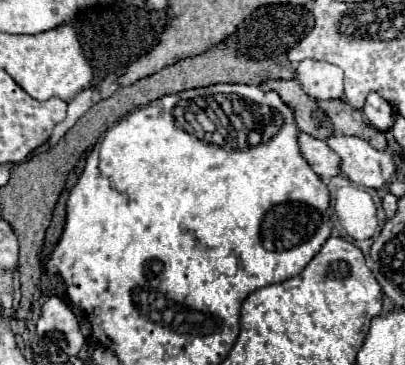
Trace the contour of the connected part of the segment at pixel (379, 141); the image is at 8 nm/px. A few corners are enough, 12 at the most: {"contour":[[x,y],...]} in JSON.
{"contour":[[318,101],[336,133],[362,137],[374,149],[388,147],[384,133],[362,111],[338,101]]}

